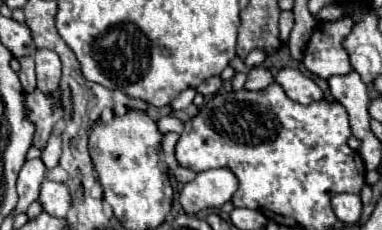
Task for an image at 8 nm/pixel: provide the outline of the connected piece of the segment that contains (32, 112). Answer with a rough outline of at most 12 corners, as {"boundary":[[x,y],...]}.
{"boundary":[[60,91],[24,95],[36,127],[32,147],[44,151],[64,117]]}

